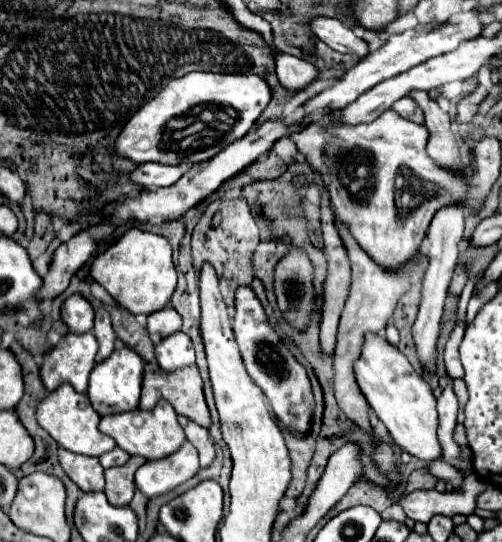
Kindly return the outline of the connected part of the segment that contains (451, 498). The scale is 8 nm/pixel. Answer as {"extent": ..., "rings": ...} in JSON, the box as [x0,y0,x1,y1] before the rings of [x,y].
{"extent":[398,473,486,523],"rings":[[[472,473],[462,481],[462,491],[446,491],[446,493],[438,493],[436,489],[414,491],[406,497],[400,497],[398,503],[402,505],[402,509],[412,521],[420,521],[420,523],[430,523],[434,515],[468,517],[476,511],[474,495],[480,495],[484,489],[486,483]]]}

